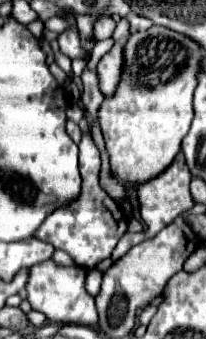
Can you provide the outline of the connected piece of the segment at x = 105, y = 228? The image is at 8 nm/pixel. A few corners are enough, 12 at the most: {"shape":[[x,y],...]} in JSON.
{"shape":[[92,133],[80,141],[80,197],[34,233],[94,269],[128,215],[98,185]]}

